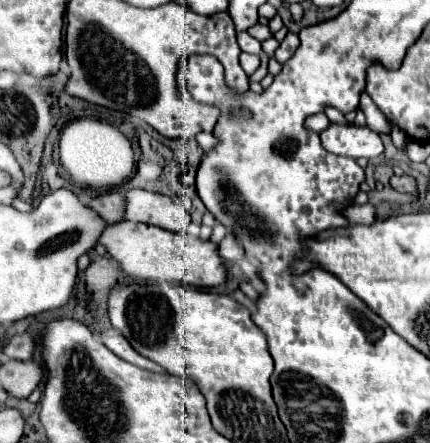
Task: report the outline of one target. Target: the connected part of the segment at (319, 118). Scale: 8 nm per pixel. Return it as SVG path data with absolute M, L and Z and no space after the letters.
M316 114L316 116L310 116L308 120L306 120L306 126L310 128L310 130L314 130L314 132L324 132L328 126L330 126L330 120L326 118L326 114Z

